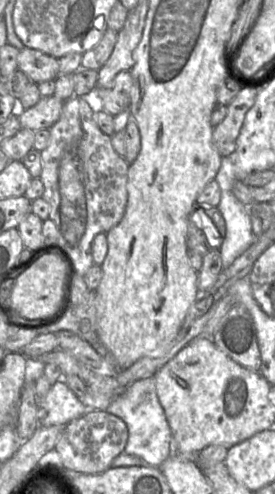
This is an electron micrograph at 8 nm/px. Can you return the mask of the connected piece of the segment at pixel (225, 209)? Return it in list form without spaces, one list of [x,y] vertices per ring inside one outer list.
[[[222,157],[215,180],[221,189],[221,200],[217,208],[226,224],[226,233],[219,247],[222,266],[226,269],[253,244],[256,237],[252,232],[248,207],[233,193],[235,166],[232,157]]]

